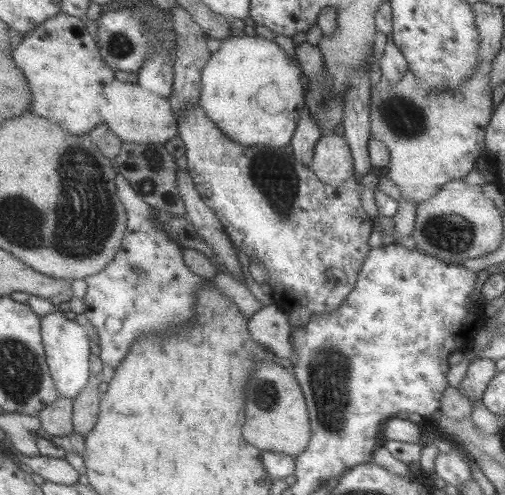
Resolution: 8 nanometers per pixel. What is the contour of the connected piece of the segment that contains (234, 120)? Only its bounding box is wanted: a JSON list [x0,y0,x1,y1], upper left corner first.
[200,36,305,150]

